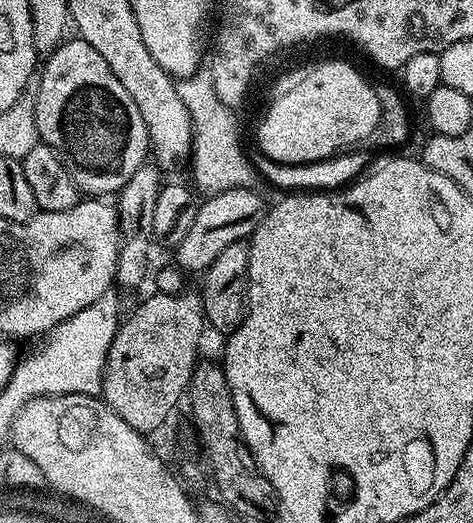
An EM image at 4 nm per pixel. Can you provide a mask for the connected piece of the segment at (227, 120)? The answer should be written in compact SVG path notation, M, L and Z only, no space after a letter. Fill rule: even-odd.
M201 69L176 84L178 95L190 113L193 131L193 154L190 167L194 169L193 184L203 196L217 195L227 189L252 187L258 172L248 159L235 110L222 103L214 88L211 70Z

